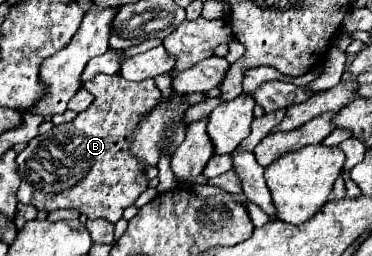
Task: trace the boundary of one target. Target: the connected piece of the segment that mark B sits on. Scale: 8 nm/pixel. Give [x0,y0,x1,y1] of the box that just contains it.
[18,74,160,224]

